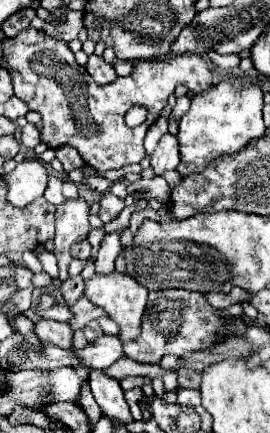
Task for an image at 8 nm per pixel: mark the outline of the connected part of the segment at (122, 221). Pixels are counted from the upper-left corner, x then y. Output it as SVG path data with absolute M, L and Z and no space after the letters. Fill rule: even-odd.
M134 206L125 207L112 222L104 225L104 230L106 231L106 234L112 231L116 231L118 228L128 227L130 217L134 211Z

